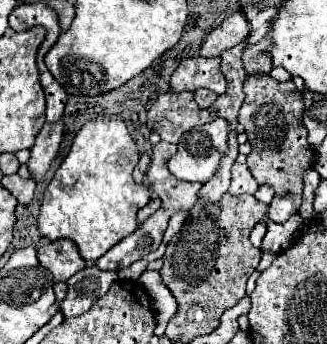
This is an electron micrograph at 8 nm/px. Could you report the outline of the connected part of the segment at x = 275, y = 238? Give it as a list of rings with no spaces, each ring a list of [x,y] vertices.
[[[294,214],[286,222],[279,224],[266,218],[267,231],[260,250],[272,252],[272,254],[282,254],[284,248],[292,246],[298,240],[298,236],[306,230],[309,223],[309,220],[300,218],[298,214]]]

